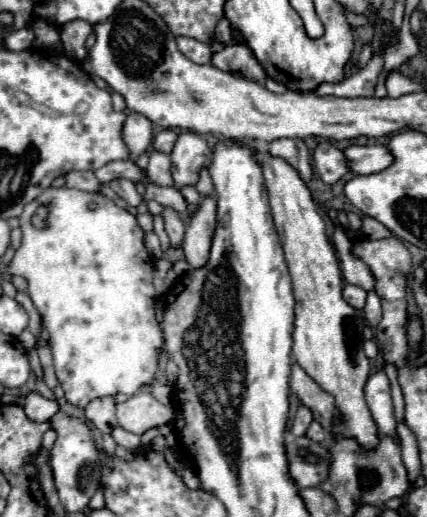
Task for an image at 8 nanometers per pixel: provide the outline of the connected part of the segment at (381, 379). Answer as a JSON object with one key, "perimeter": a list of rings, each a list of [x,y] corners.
{"perimeter":[[[384,369],[376,371],[368,383],[366,383],[366,403],[370,407],[370,413],[380,429],[382,435],[392,437],[396,443],[400,443],[400,437],[396,433],[396,417],[394,417],[394,405],[390,395],[390,381]]]}

